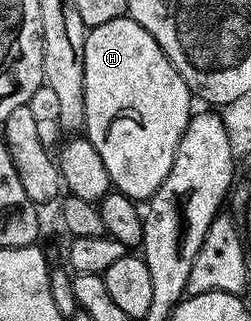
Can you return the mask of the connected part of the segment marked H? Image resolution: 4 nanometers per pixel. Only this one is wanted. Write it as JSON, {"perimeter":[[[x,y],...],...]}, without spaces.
{"perimeter":[[[125,17],[106,21],[106,25],[93,27],[85,34],[84,96],[86,97],[86,121],[84,122],[83,134],[94,145],[94,149],[98,149],[98,157],[102,157],[102,165],[106,165],[106,173],[110,173],[112,187],[121,191],[126,197],[137,201],[151,199],[155,191],[162,185],[162,181],[166,181],[166,173],[170,173],[170,165],[174,165],[174,153],[178,149],[178,141],[182,137],[189,119],[194,114],[194,106],[192,107],[194,96],[189,91],[186,81],[180,76],[178,69],[174,69],[174,65],[158,45],[158,41],[154,41],[154,37],[150,37],[150,33],[146,33],[146,29],[142,29],[142,25],[138,25],[138,21],[134,21],[131,17]]]}

